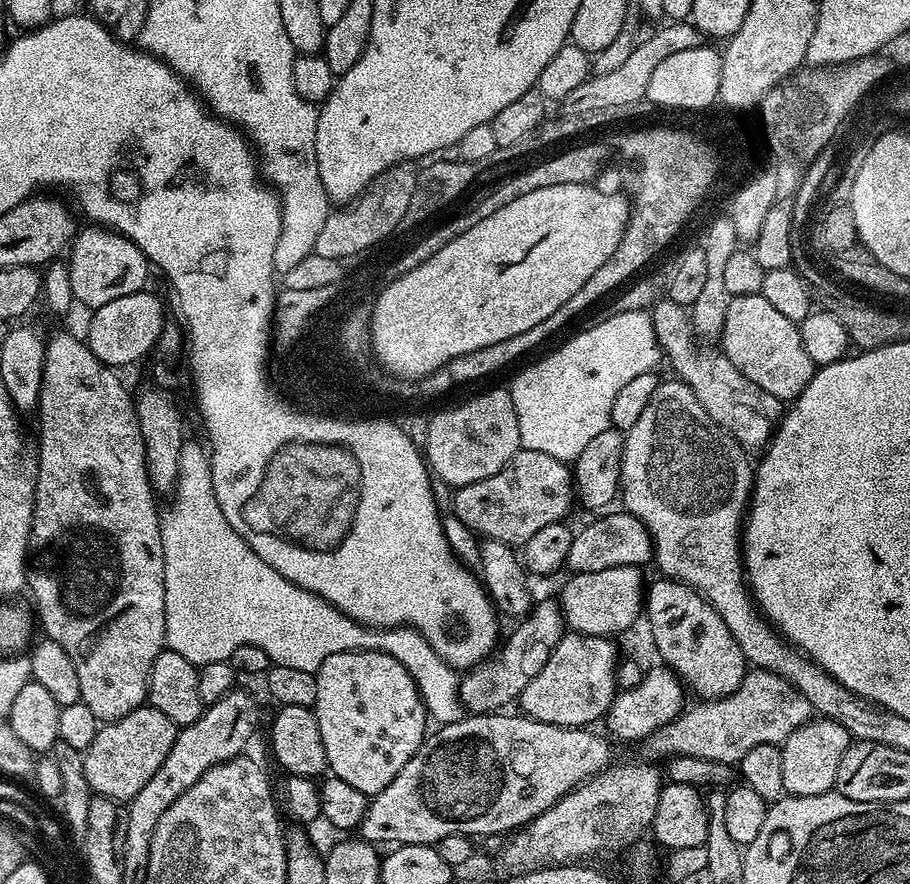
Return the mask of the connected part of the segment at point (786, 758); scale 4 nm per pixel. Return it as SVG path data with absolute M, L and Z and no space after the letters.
M813 718L802 725L790 738L786 738L782 754L782 786L790 796L813 796L835 789L838 778L838 762L846 754L850 737L846 726L827 718Z

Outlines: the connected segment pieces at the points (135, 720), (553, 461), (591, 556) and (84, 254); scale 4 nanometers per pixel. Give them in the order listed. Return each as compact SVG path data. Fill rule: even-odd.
M151 706L135 708L122 718L101 723L98 734L94 734L94 742L90 742L90 746L82 753L86 782L91 786L93 793L117 802L132 800L134 794L138 794L138 790L142 790L142 786L146 786L146 782L154 778L158 766L166 762L166 754L170 754L170 746L174 746L177 731L177 724L170 722L170 718L162 714L162 710Z
M521 448L498 470L498 474L490 474L482 482L467 484L455 489L456 497L452 500L452 508L456 516L472 532L481 532L481 537L506 542L513 546L523 546L528 539L532 538L538 530L548 523L558 523L565 519L566 514L574 504L574 472L571 467L567 468L564 460L554 458L550 454L542 454L542 450L530 450Z
M626 510L612 511L597 515L600 516L597 520L590 521L580 533L577 531L573 535L566 563L569 573L598 574L598 570L614 570L622 566L640 568L653 563L652 536L646 526Z
M84 226L77 231L66 256L68 290L73 301L85 304L88 310L106 306L114 298L145 291L150 261L128 237L111 228ZM88 227L88 228L84 228ZM72 252L72 253L71 253Z

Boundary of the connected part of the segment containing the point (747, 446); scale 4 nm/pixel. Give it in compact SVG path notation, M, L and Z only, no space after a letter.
M661 298L651 309L650 315L663 359L669 360L673 370L676 371L673 373L683 384L690 386L690 390L694 390L694 398L702 406L702 410L706 410L706 414L710 414L710 418L714 418L714 422L718 422L722 431L729 432L740 443L741 448L745 450L763 449L771 441L772 433L775 432L777 424L780 423L781 400L774 398L774 394L766 394L766 390L762 390L762 386L754 386L754 382L750 382L750 378L746 378L746 374L742 374L742 370L738 370L734 366L734 362L730 362L730 358L724 356L723 351L713 347L714 349L708 348L705 352L700 352L699 346L696 345L698 337L692 331L692 318L685 305L676 304L667 298Z

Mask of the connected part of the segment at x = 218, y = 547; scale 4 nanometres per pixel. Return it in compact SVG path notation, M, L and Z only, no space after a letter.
M185 442L180 448L178 478L176 479L174 495L171 497L171 499L173 498L172 505L166 510L163 509L160 517L160 537L162 538L162 546L164 547L164 593L166 594L166 638L164 639L164 643L167 651L174 654L182 654L182 658L186 658L186 662L199 666L209 664L210 662L231 661L234 650L238 650L238 646L249 644L250 646L258 646L258 650L266 650L266 654L272 664L291 666L294 670L306 670L313 674L320 669L322 662L326 658L330 658L330 654L342 654L343 652L385 652L394 658L398 658L398 662L402 662L402 666L406 666L406 670L412 675L414 682L418 686L421 698L424 699L424 709L427 710L429 717L437 725L453 724L454 722L463 720L466 715L466 709L464 703L460 700L460 676L457 669L449 666L436 653L434 646L430 646L430 642L426 642L426 638L417 628L409 628L407 626L402 628L368 628L365 624L357 624L355 620L352 620L346 614L342 614L342 610L338 610L318 594L308 592L305 588L299 588L294 582L282 578L282 574L278 574L278 570L274 570L274 566L266 566L266 562L262 562L262 558L258 558L258 554L254 554L254 550L250 550L250 546L240 537L238 530L234 530L234 526L230 526L230 522L226 522L226 514L222 514L222 506L218 506L218 498L214 494L214 482L212 481L212 461L209 453L206 451L205 445L203 443L200 444Z

